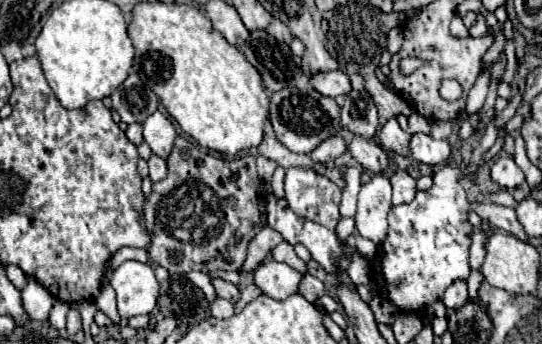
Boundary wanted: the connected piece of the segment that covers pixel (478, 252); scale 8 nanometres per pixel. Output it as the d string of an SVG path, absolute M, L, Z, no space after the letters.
M484 228L484 230L476 230L472 234L472 246L470 246L470 268L472 270L480 270L484 256L486 256L486 238L490 234L498 232L498 228Z

